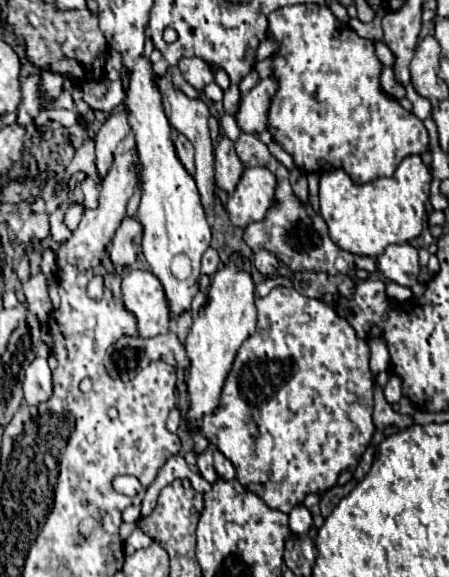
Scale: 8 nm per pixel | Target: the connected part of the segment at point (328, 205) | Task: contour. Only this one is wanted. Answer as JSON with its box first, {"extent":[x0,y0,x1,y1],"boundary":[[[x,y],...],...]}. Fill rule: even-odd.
{"extent":[319,156,431,258],"boundary":[[[407,156],[391,178],[377,178],[363,186],[353,184],[353,180],[343,170],[333,170],[323,174],[319,180],[319,208],[321,208],[319,214],[327,222],[329,236],[341,250],[357,256],[379,258],[391,242],[403,244],[421,234],[427,216],[425,204],[429,202],[429,182],[431,182],[431,174],[429,168],[421,162],[421,156]]]}

